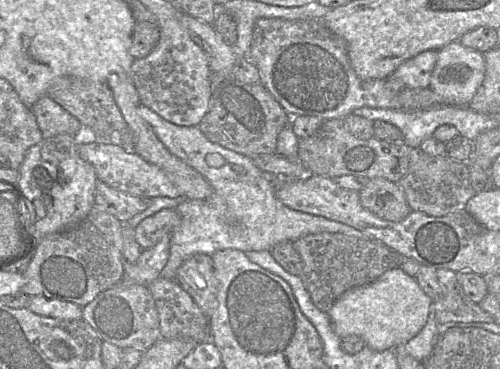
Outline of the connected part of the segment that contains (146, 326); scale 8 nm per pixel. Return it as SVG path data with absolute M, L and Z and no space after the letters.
M120 282L99 293L82 311L82 318L98 333L102 341L119 348L134 348L142 352L161 338L159 317L153 296L147 286Z

